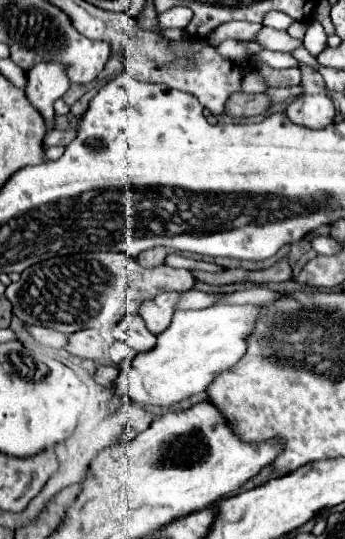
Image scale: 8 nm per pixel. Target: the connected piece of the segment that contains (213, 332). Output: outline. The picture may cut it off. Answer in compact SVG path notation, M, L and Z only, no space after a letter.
M212 305L206 309L178 309L172 317L172 323L168 329L156 335L158 343L154 349L146 353L136 353L132 361L120 365L120 375L116 377L112 389L118 397L128 397L132 403L138 403L142 407L160 407L170 409L172 405L178 405L180 401L188 399L194 393L206 391L206 387L212 383L212 379L230 369L246 351L246 337L254 329L258 311L254 305Z

